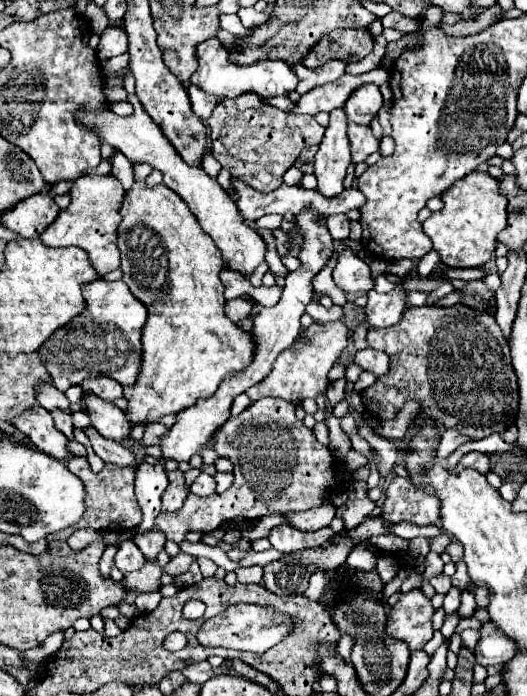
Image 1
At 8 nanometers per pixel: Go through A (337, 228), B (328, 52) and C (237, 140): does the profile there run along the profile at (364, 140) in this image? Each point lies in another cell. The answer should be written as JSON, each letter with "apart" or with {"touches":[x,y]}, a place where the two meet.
{"A":"apart","B":"apart","C":"apart"}

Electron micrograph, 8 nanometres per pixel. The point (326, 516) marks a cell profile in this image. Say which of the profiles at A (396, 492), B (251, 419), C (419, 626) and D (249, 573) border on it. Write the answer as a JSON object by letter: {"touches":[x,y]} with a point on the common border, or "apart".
{"A":"apart","B":{"touches":[304,510]},"C":"apart","D":"apart"}

